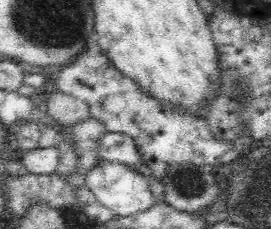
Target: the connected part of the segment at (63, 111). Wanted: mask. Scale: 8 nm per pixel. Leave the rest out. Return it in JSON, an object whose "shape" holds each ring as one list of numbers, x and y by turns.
{"shape":[[53,91,47,99,47,111,61,125,73,126,89,116,89,105,63,91]]}

